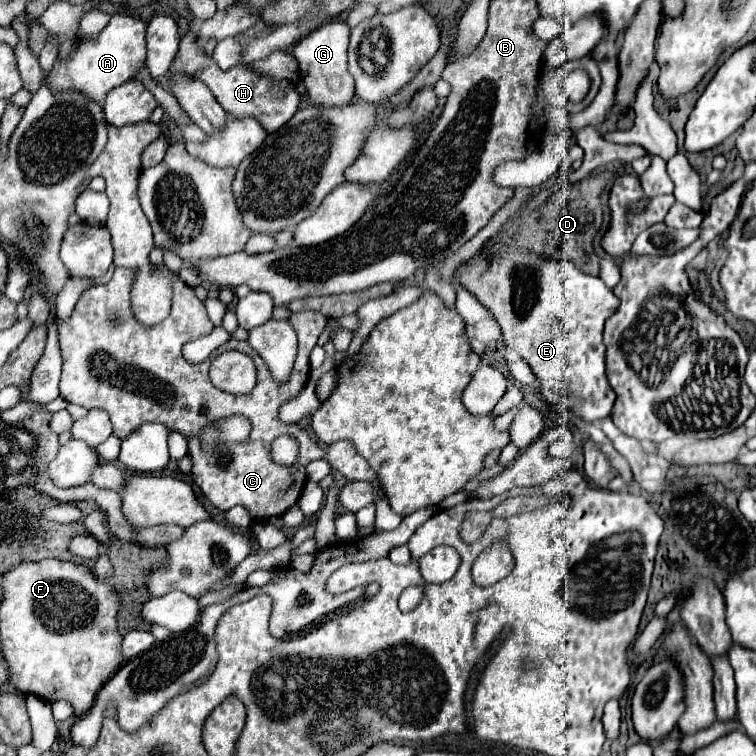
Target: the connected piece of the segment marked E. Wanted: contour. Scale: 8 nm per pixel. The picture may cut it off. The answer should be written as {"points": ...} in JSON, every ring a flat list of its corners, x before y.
{"points":[[499,238,491,240,493,244,483,248,465,264,457,266,453,278,467,288,485,308,495,314,505,338,505,355,508,358,523,358,535,372,541,382,543,398,555,408,563,410,561,384,565,384,575,396,583,400,575,400,573,410,587,422,597,422,607,418,615,404,615,390,611,388,605,372,605,344,603,344,603,324,609,316,615,314,619,306,619,298,611,288,603,284,601,278,589,276,579,270,571,260,545,260,533,252,517,252,519,248,511,244,503,244]]}

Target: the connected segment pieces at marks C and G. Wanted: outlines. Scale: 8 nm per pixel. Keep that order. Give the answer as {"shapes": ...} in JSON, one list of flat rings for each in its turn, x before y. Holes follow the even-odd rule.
{"shapes":[[[115,268,112,279,107,284,91,286,79,298,71,318,65,324,59,324,59,348,63,356,63,376,59,382,61,398,89,410,107,410,113,422,113,432,119,438,129,436,143,422,161,422,169,430,181,432,189,442,193,480,203,496,207,496,207,500,217,510,229,510,241,504,251,512,253,520,283,516,299,500,301,490,289,490,291,486,295,486,299,470,305,472,306,464,323,459,323,448,296,423,283,424,279,420,279,406,303,390,309,378,311,350,317,345,317,338,323,332,327,318,321,312,289,312,287,322,299,334,299,354,293,374,285,384,279,384,271,378,269,368,263,364,263,360,259,360,259,356,255,356,255,352,251,352,251,346,247,346,245,342,231,338,225,346,221,346,219,354,225,350,241,350,255,358,257,386,249,394,235,396,211,384,211,358,193,366,181,354,183,344,201,338,213,330,213,322,207,316,205,304,195,296,193,288,185,284,179,276,175,276,171,314,161,324,145,328,135,320,129,306,129,294,125,290,131,288,133,278,133,270],[111,314,117,316,115,324,111,324,109,320],[231,414,243,414,251,420,253,430,249,438,237,446,223,446,211,452,203,452,197,440,203,426],[283,434,293,436,299,443,298,462,291,468,275,464,271,458,271,442]],[[331,20,315,28,311,34,301,38,291,54,299,62,301,78,307,86,307,96,313,106,345,106,351,104,355,96,353,76,347,70,347,46,349,46,349,26,339,20]]]}

